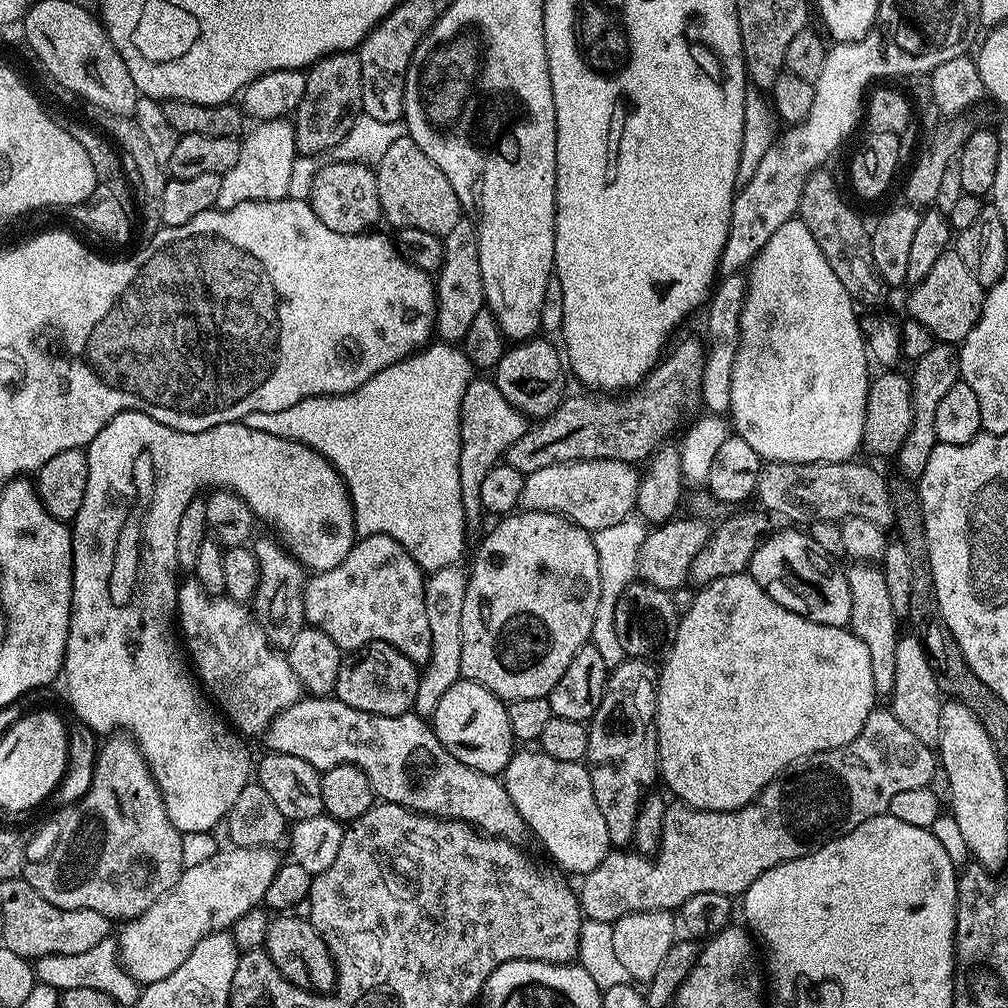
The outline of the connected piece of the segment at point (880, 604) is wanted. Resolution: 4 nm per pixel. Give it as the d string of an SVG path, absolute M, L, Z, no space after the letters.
M852 562L847 565L846 575L850 586L850 631L870 650L870 674L874 674L874 690L878 694L891 693L894 686L894 650L898 639L897 614L890 604L889 591L883 570L872 562Z

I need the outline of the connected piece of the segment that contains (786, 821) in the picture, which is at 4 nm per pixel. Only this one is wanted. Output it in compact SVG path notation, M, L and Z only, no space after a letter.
M873 710L868 715L864 723L864 729L849 744L843 744L840 748L831 748L825 752L815 752L813 756L808 756L805 760L797 760L785 772L775 776L755 800L751 800L749 804L742 806L738 810L733 812L705 812L703 808L690 808L688 805L679 802L669 803L664 825L662 826L660 849L653 856L641 854L635 850L612 850L609 851L606 858L602 858L602 862L598 862L598 866L594 866L594 870L583 873L581 880L584 881L581 882L580 888L578 887L581 913L589 920L597 920L598 922L613 925L618 918L622 918L625 914L679 910L682 902L686 902L686 898L692 898L694 894L705 892L706 894L722 894L723 896L731 896L733 898L739 897L766 870L770 870L782 862L790 862L794 858L802 858L806 854L818 850L823 844L830 842L836 836L841 836L850 830L854 830L854 826L862 826L862 822L866 822L870 818L885 815L891 800L894 798L894 794L898 794L898 790L926 788L938 767L938 756L934 751L933 745L918 742L918 738L914 738L914 734L910 734L910 730L906 730L906 726L902 726L902 722L898 722L898 718L891 710L880 711Z

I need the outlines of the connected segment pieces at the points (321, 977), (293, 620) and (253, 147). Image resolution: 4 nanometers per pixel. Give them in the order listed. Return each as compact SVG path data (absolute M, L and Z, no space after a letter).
M280 914L269 923L263 951L268 953L281 976L295 988L309 988L317 994L331 993L336 986L336 963L312 921L296 915L300 914Z
M257 535L250 544L254 558L258 558L260 567L258 590L254 597L257 612L255 615L257 617L266 615L268 600L276 600L276 625L270 628L270 639L275 647L286 650L290 646L290 642L294 642L294 638L298 638L298 634L306 626L304 619L306 569L279 539L273 538L271 535L269 535L270 537L259 536Z
M285 118L282 120L261 120L255 127L256 129L254 129L252 133L249 131L247 135L240 140L238 162L234 162L234 166L230 166L230 170L223 172L220 177L222 186L218 189L216 207L221 210L233 208L242 202L282 200L289 195L290 174L294 167L294 162L298 157L296 151L296 125L291 119Z

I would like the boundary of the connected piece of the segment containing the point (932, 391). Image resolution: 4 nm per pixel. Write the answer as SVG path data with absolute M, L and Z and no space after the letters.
M933 342L930 351L922 354L911 365L910 379L912 381L912 425L897 450L894 463L901 468L903 475L909 481L919 481L921 474L926 470L926 461L930 459L930 450L938 443L934 434L934 414L938 410L938 402L949 392L950 386L960 378L960 354L951 344Z

